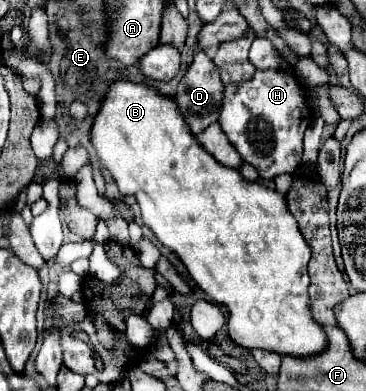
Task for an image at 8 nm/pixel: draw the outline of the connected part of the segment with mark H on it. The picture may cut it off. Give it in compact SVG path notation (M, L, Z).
M257 71L251 81L245 81L241 85L225 85L225 97L221 105L221 115L219 115L219 125L233 143L233 147L239 151L239 155L257 167L259 175L265 179L273 179L275 175L281 173L291 173L295 167L301 163L303 155L303 133L313 121L313 109L305 103L303 89L297 83L293 73L285 71Z

